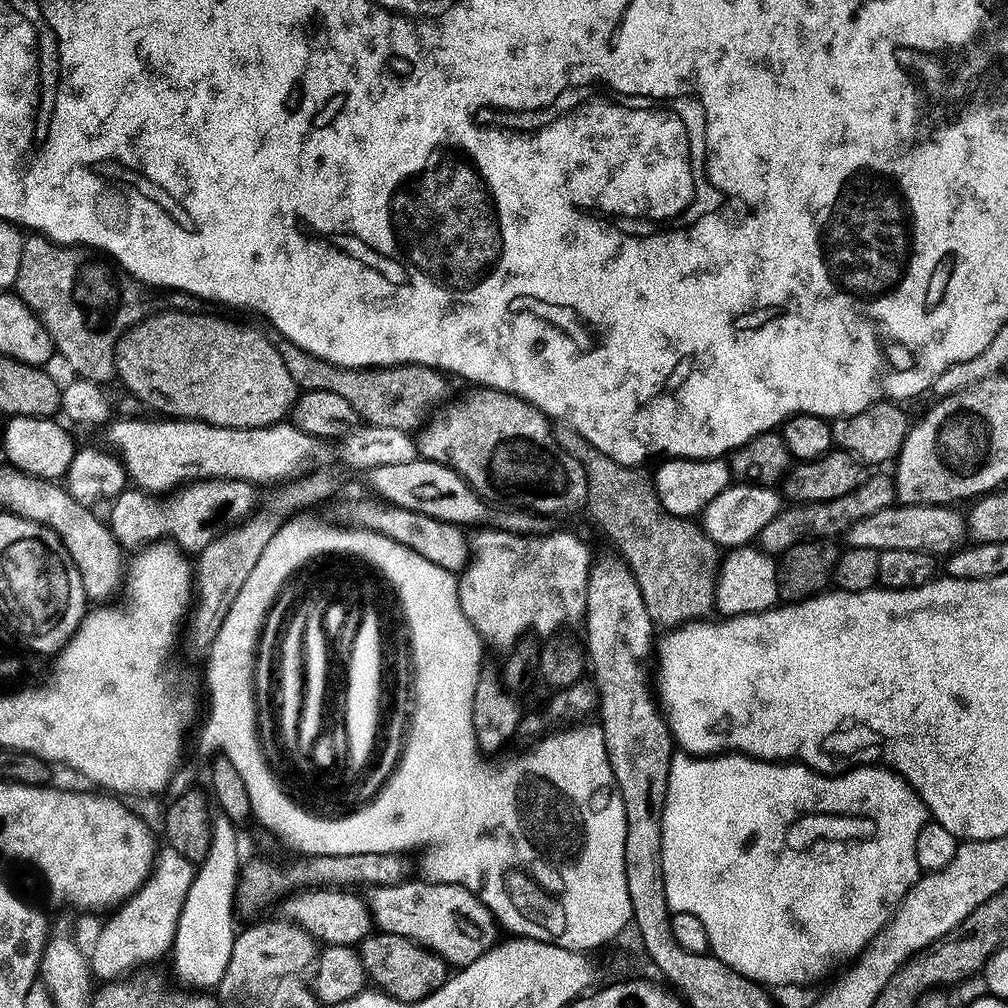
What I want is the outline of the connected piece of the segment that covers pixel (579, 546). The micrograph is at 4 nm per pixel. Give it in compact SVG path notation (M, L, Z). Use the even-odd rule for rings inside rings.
M499 526L488 527L471 533L470 559L458 576L460 605L481 641L504 654L529 634L548 638L567 624L579 625L586 610L588 570L594 563L594 556L588 553L587 546L568 532L552 530L547 534L517 534L506 532Z

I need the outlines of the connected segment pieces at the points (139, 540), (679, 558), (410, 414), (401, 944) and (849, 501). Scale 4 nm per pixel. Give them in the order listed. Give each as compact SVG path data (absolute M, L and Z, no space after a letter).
M194 480L171 493L172 504L159 504L155 495L128 486L111 501L112 513L106 516L106 523L125 549L147 546L167 537L164 535L169 532L173 536L169 537L185 553L199 554L219 534L252 516L256 492L246 480Z
M560 424L556 432L556 440L580 465L586 470L590 499L586 505L586 512L596 519L596 524L608 535L608 540L613 544L628 569L640 587L642 602L650 614L653 625L661 629L671 630L679 628L689 620L703 620L713 615L716 606L716 574L720 570L722 552L718 545L707 536L703 528L695 519L686 516L670 514L662 506L656 488L652 484L652 476L644 473L640 466L614 462L598 446L586 442L578 430L568 424Z
M287 342L277 343L276 348L300 390L331 390L339 394L354 406L365 425L390 426L393 430L412 434L423 428L430 413L449 399L445 373L424 364L401 364L395 368L343 368Z
M373 931L372 935L361 940L358 945L360 961L364 967L364 975L372 980L379 991L402 1002L418 1002L430 994L434 994L450 977L450 965L447 960L434 954L421 944L410 938L402 938L398 934Z
M869 475L850 494L842 494L842 498L834 498L826 502L801 504L799 506L785 507L766 526L762 526L758 537L758 546L763 552L769 554L783 554L788 549L800 544L806 538L836 538L847 533L862 518L876 514L878 510L893 507L897 503L896 482L891 475Z

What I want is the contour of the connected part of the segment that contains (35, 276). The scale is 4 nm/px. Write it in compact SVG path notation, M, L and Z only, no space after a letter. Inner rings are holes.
M32 234L25 239L21 266L18 268L14 285L16 295L22 298L22 302L26 302L26 306L30 306L30 310L34 310L34 314L46 326L58 356L76 371L73 373L79 379L92 380L99 385L103 385L104 380L111 381L116 375L116 343L128 329L133 328L146 315L145 289L140 281L125 279L119 271L111 272L107 263L109 264L107 259L89 254L83 247L56 244L42 235Z

